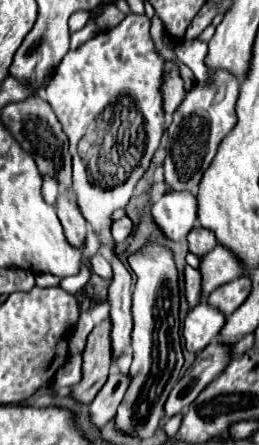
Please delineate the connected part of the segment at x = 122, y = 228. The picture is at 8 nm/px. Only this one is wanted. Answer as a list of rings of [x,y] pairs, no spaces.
[[[125,216],[125,218],[121,218],[121,220],[115,220],[113,222],[113,226],[111,226],[111,234],[113,234],[113,240],[115,242],[123,242],[127,236],[129,236],[129,232],[131,232],[131,220]]]

